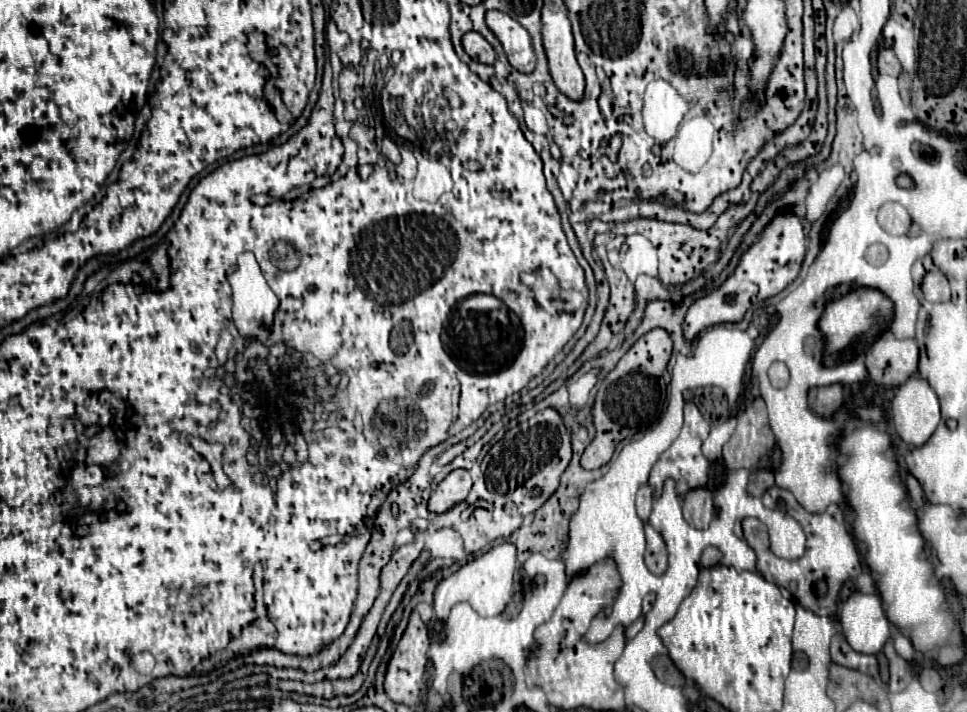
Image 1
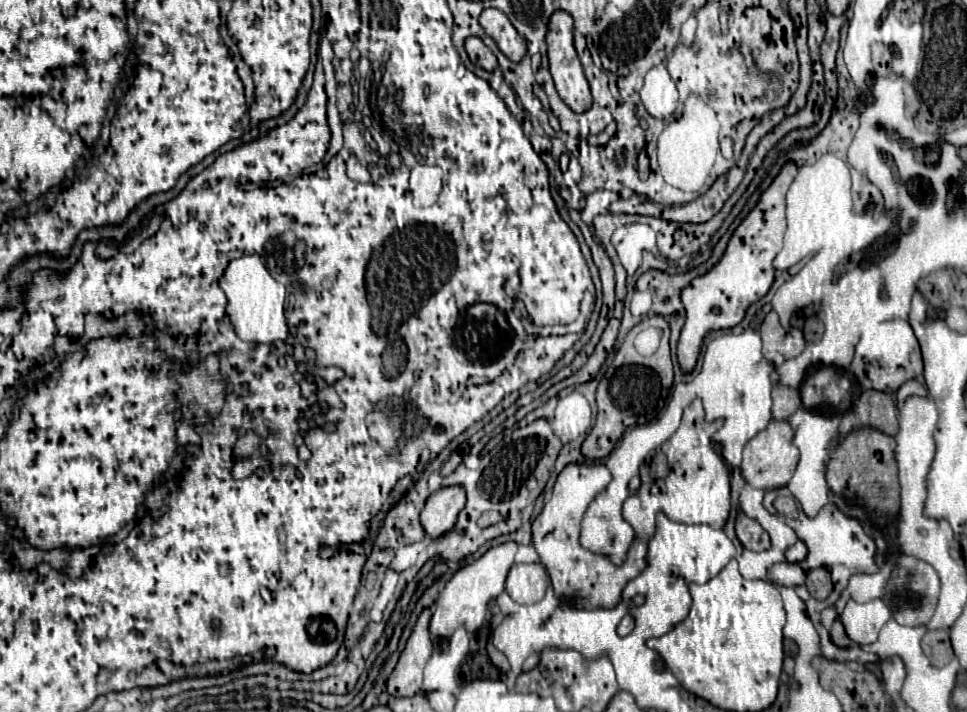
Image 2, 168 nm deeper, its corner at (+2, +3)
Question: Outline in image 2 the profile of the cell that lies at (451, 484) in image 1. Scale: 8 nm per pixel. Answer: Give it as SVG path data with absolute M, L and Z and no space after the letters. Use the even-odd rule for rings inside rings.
M446 486L436 490L420 514L422 526L432 538L442 536L456 524L458 512L464 508L464 504L466 492L462 486Z

